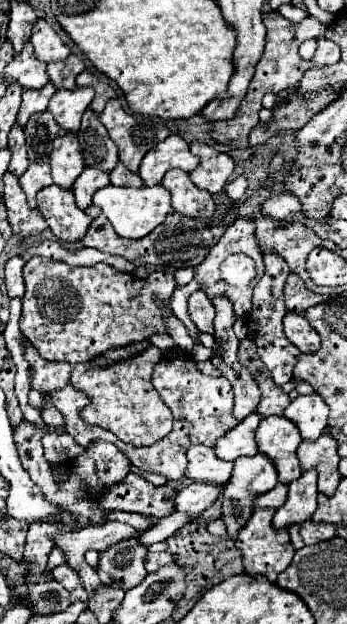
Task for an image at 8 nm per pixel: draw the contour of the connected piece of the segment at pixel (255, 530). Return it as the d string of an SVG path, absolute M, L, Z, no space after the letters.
M274 508L254 510L252 516L250 516L250 520L238 532L238 538L236 538L236 546L240 548L242 558L244 558L246 574L262 574L270 582L276 582L276 576L290 566L292 556L294 556L294 548L292 548L292 544L288 544L290 542L288 540L288 530L276 530L272 526L274 512L276 512Z

